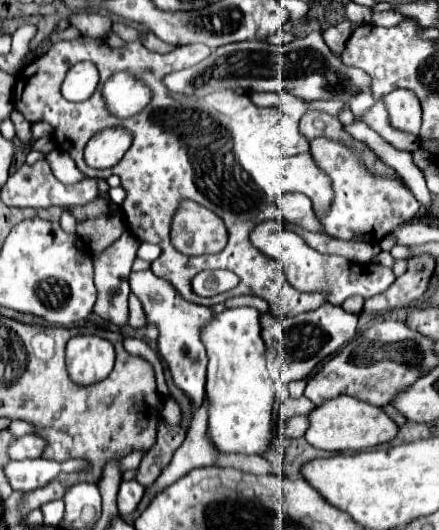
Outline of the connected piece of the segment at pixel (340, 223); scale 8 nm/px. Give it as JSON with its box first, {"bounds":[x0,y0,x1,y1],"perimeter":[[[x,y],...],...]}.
{"bounds":[309,138,421,244],"perimeter":[[[315,138],[311,140],[309,152],[315,164],[329,176],[335,192],[327,212],[317,214],[317,220],[325,234],[339,240],[361,240],[377,244],[387,234],[391,234],[393,228],[417,218],[421,204],[415,200],[413,192],[399,180],[373,178],[347,146],[331,142],[329,138]]]}

